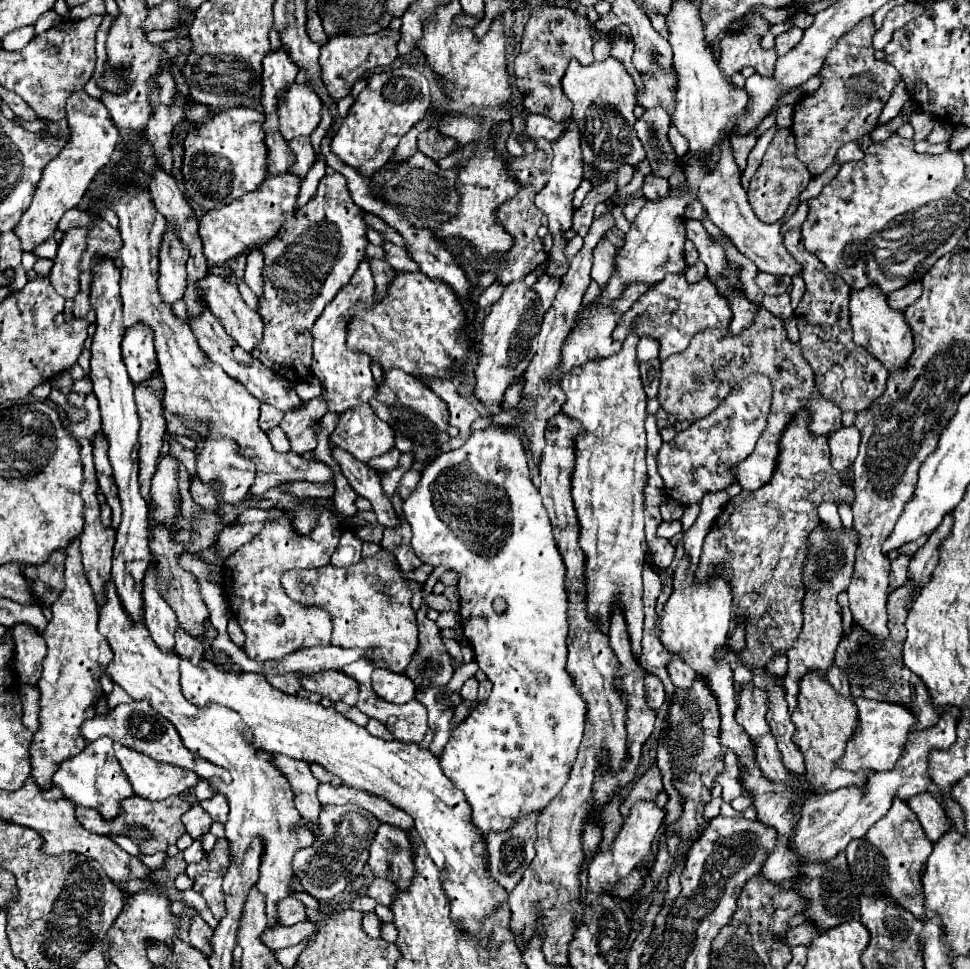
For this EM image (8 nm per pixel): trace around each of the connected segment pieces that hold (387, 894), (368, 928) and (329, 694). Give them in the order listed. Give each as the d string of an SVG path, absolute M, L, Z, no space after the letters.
M373 878L371 884L367 886L365 894L369 898L373 898L375 902L383 904L383 906L391 906L391 898L393 898L395 890L397 888L393 884L389 884L389 880L385 880L385 878Z
M367 912L363 914L363 930L367 936L371 938L379 938L379 928L381 928L381 920L375 912Z
M329 670L329 672L321 672L317 676L301 676L301 684L305 690L317 692L317 694L329 698L331 702L341 700L349 706L357 704L359 686L355 680L351 680L343 672Z

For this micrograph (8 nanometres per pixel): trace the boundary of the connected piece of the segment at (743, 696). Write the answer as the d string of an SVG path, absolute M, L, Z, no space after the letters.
M753 682L745 684L737 694L737 712L735 720L745 728L745 732L751 738L757 738L761 734L771 732L769 724L765 722L767 704L765 704L765 692L757 688Z

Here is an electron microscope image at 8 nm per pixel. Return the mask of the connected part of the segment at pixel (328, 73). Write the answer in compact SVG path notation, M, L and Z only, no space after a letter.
M391 28L379 34L373 34L373 36L333 36L329 38L327 44L321 46L321 56L319 56L321 76L323 76L327 94L333 100L341 100L349 96L357 78L367 74L369 68L383 68L391 64L397 58L397 48L395 48L397 40L399 40L399 32Z

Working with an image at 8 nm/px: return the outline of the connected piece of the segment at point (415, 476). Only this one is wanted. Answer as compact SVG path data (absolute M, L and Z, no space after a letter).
M415 470L405 472L403 478L399 480L399 492L397 492L397 494L399 494L401 498L407 498L407 496L413 492L413 488L419 484L419 478L421 478L421 474L415 472Z

